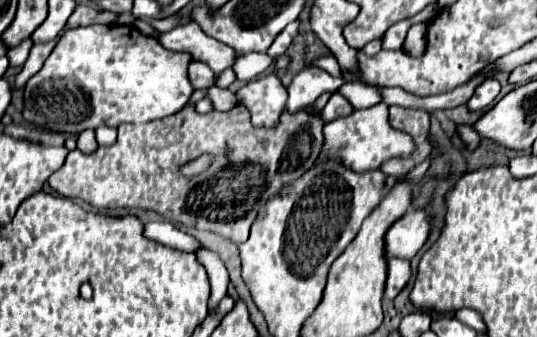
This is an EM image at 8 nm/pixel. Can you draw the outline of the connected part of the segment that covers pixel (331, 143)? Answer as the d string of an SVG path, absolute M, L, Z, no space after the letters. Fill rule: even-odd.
M378 103L362 111L352 111L350 115L334 119L324 125L324 149L320 157L342 157L344 165L354 171L378 169L386 159L398 157L402 151L404 151L404 137L402 133L390 127L386 103Z

